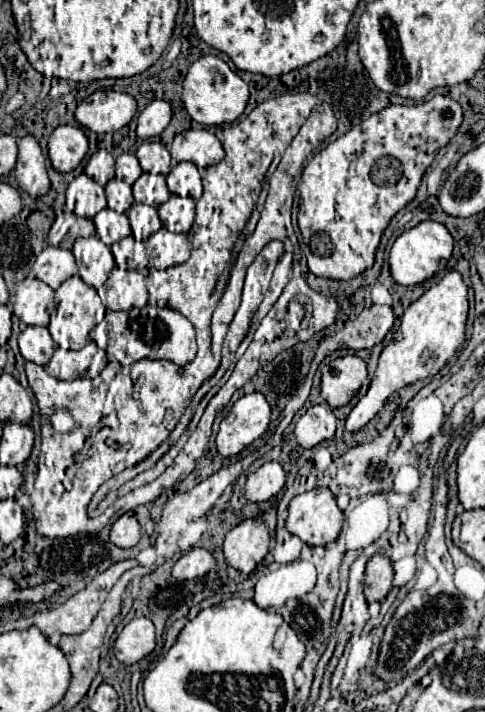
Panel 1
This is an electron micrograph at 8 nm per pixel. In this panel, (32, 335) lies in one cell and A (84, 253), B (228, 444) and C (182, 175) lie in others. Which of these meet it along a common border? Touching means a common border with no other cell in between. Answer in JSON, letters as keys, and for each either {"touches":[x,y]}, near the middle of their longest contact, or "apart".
{"A":"apart","B":"apart","C":"apart"}

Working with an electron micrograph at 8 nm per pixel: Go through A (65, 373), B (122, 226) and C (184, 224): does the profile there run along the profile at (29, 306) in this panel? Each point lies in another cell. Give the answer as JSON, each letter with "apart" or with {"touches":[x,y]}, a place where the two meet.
{"A":"apart","B":"apart","C":"apart"}

